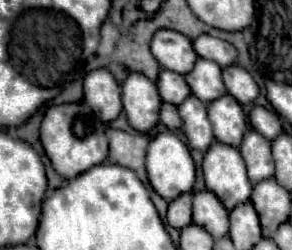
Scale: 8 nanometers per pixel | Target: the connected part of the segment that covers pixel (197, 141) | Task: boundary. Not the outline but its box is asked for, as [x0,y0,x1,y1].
[179,96,213,152]

